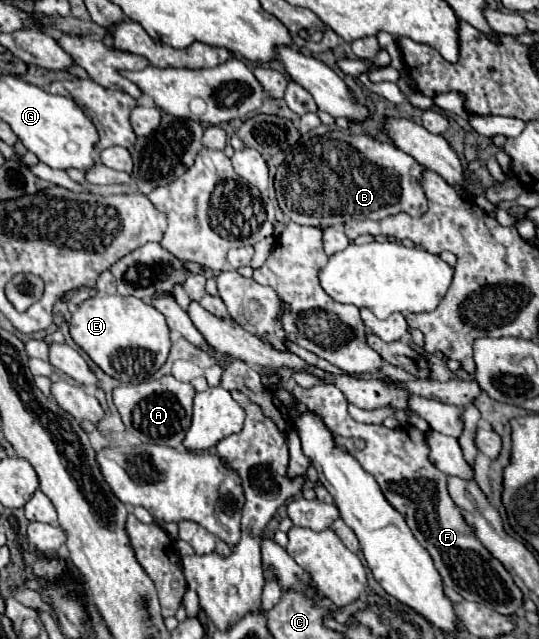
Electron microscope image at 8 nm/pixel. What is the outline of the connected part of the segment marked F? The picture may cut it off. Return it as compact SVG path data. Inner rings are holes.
M295 385L293 395L301 399L307 409L317 411L335 435L365 439L365 449L355 453L357 461L377 479L387 501L405 517L413 535L429 551L435 567L443 577L445 587L455 589L467 601L481 603L503 615L513 615L521 609L521 589L513 583L503 563L495 559L473 535L469 523L461 515L461 509L449 497L447 475L437 471L437 467L433 467L433 463L429 461L429 445L423 431L417 431L413 425L389 429L385 425L367 425L353 421L347 413L347 399L335 385L317 385L311 389Z

